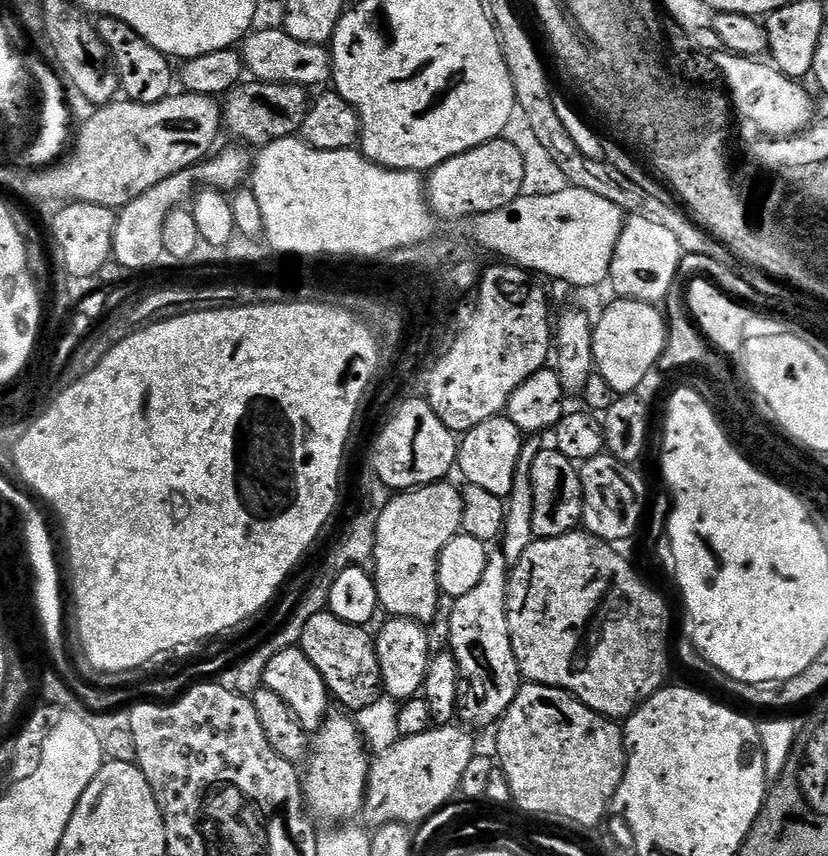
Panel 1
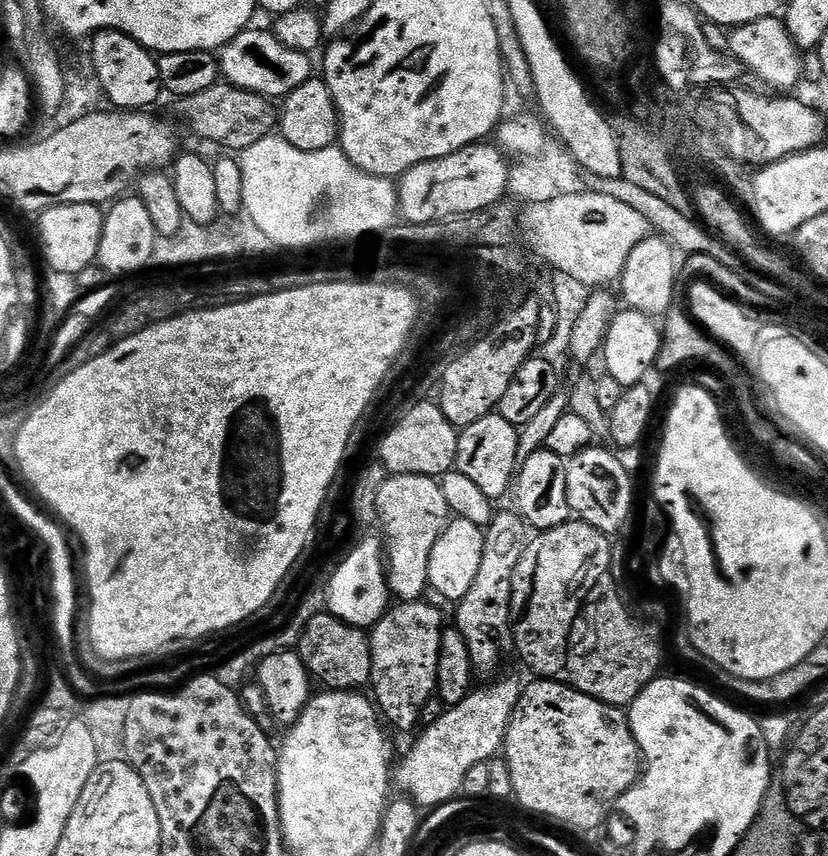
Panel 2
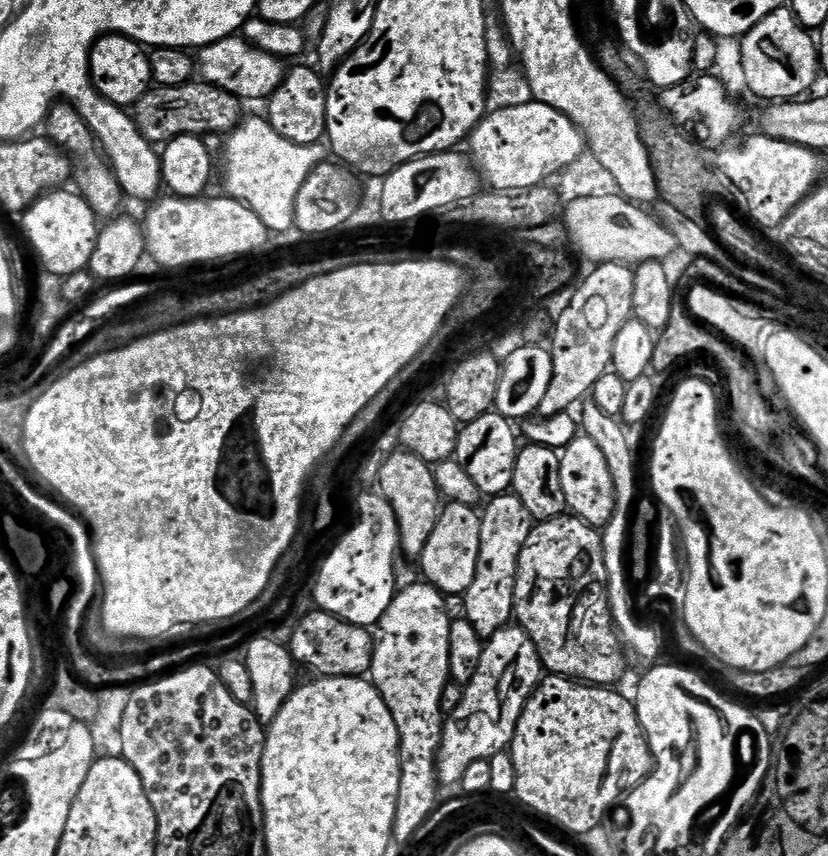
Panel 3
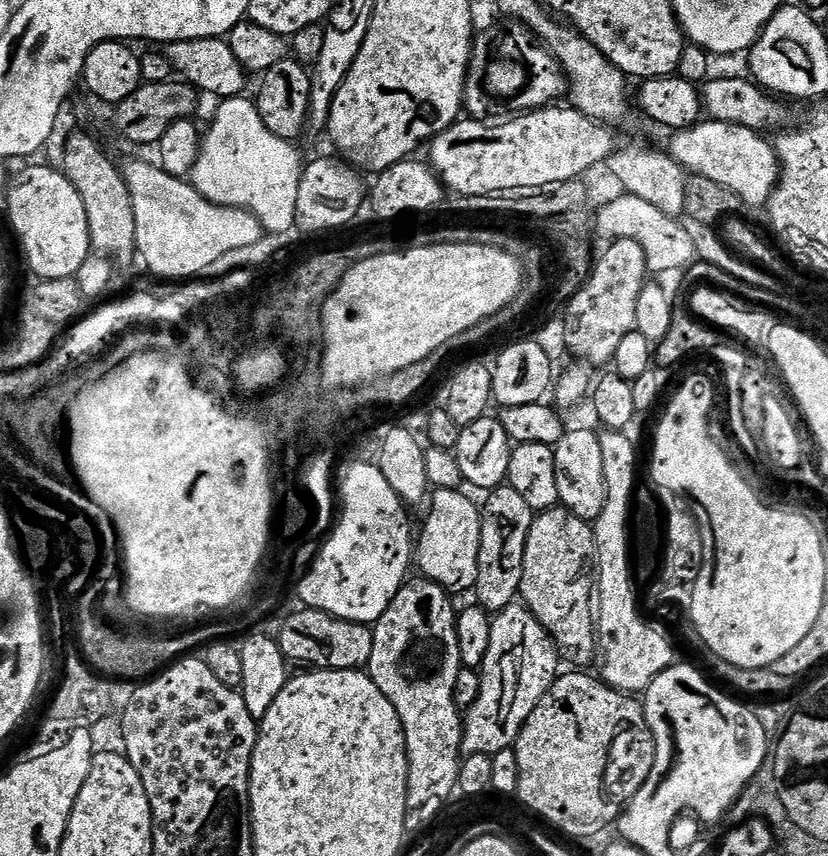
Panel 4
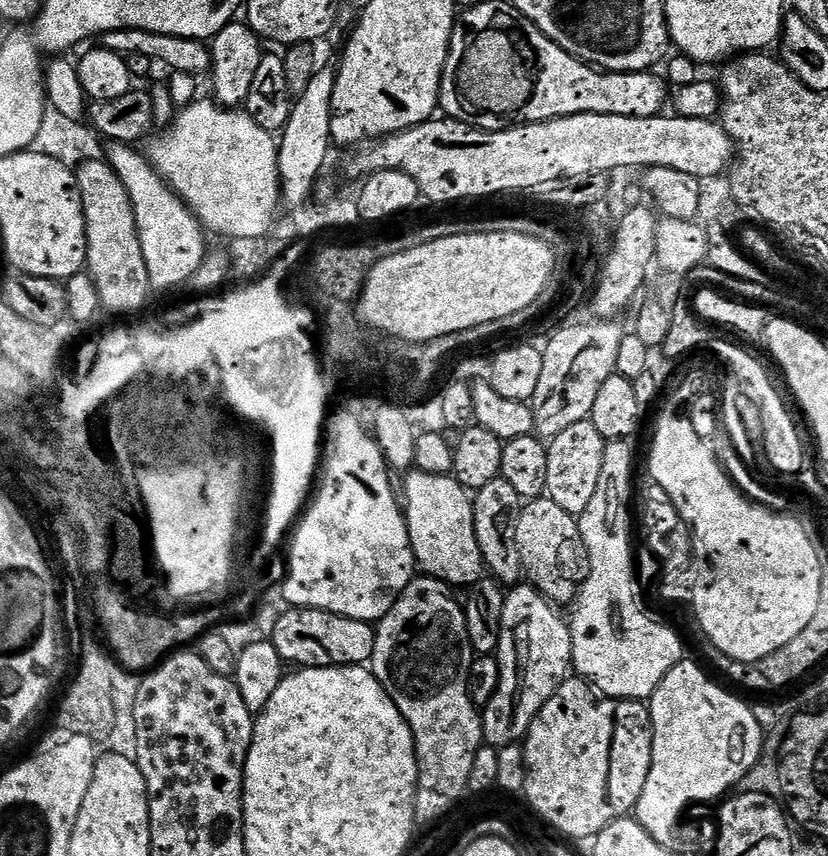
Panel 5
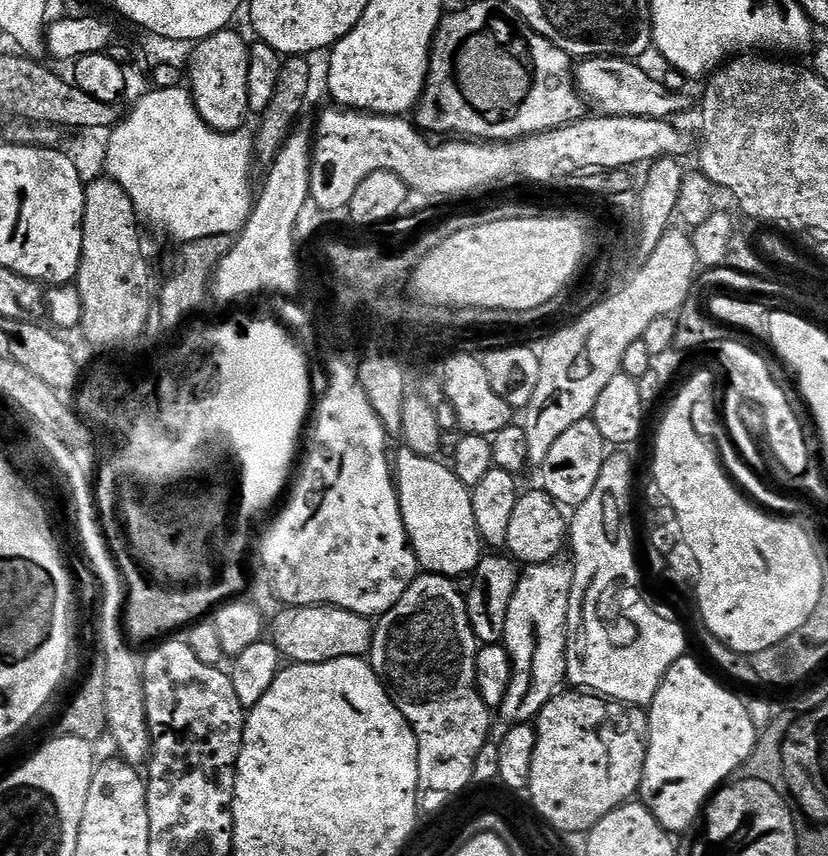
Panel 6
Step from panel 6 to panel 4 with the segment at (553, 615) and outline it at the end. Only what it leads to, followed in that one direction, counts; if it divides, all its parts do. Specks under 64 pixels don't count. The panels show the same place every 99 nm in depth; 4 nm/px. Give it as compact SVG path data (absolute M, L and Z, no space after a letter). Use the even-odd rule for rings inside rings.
M524 603L511 604L495 613L490 630L490 650L486 650L486 658L478 669L482 690L478 692L478 702L474 702L474 706L470 706L462 716L463 751L469 756L493 756L498 754L498 750L513 747L526 718L534 714L534 706L542 702L555 682L561 671L560 664L561 653Z

